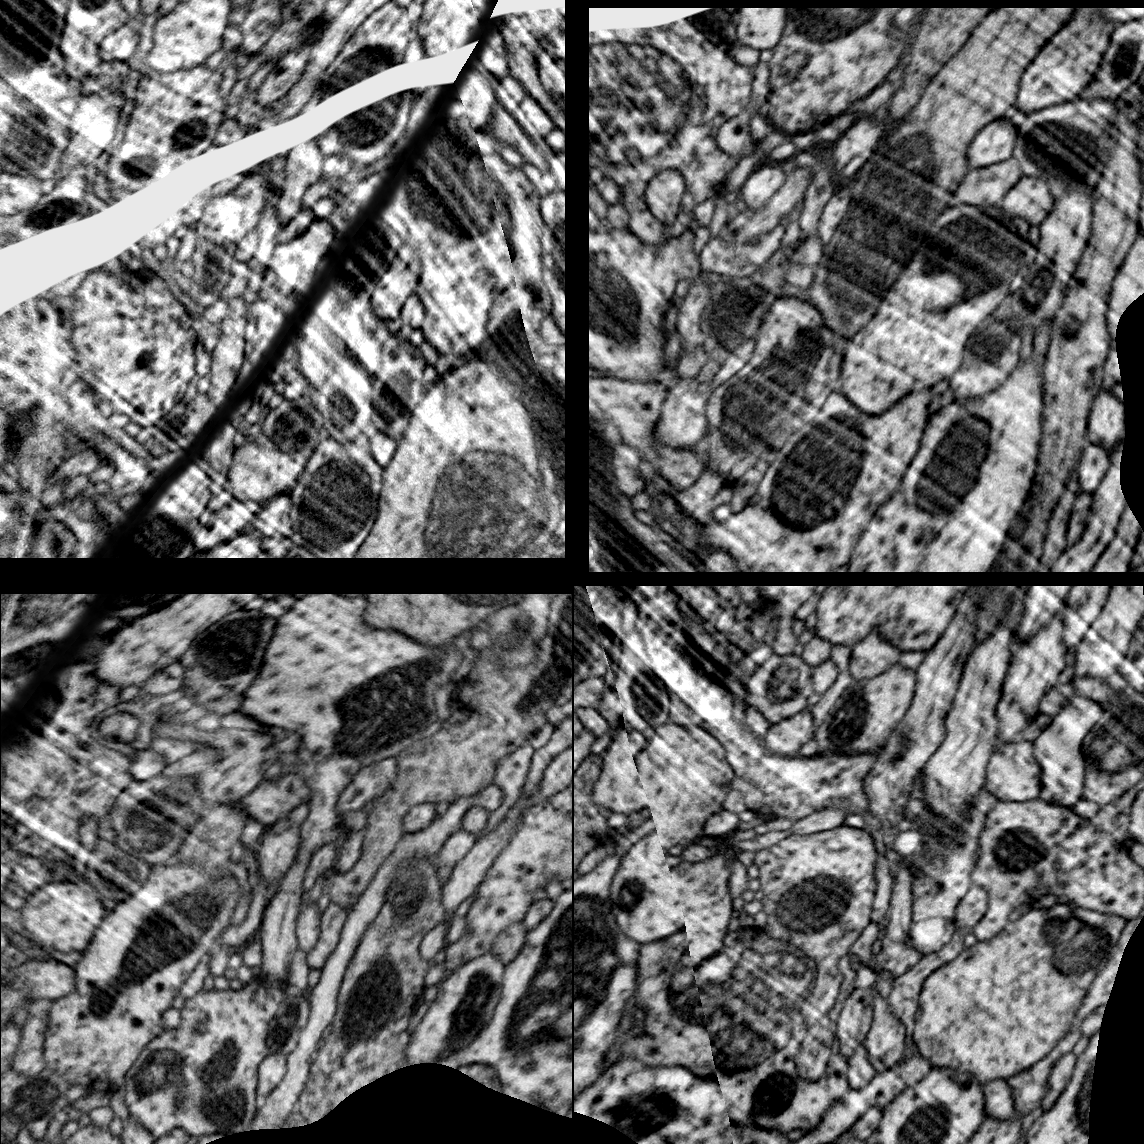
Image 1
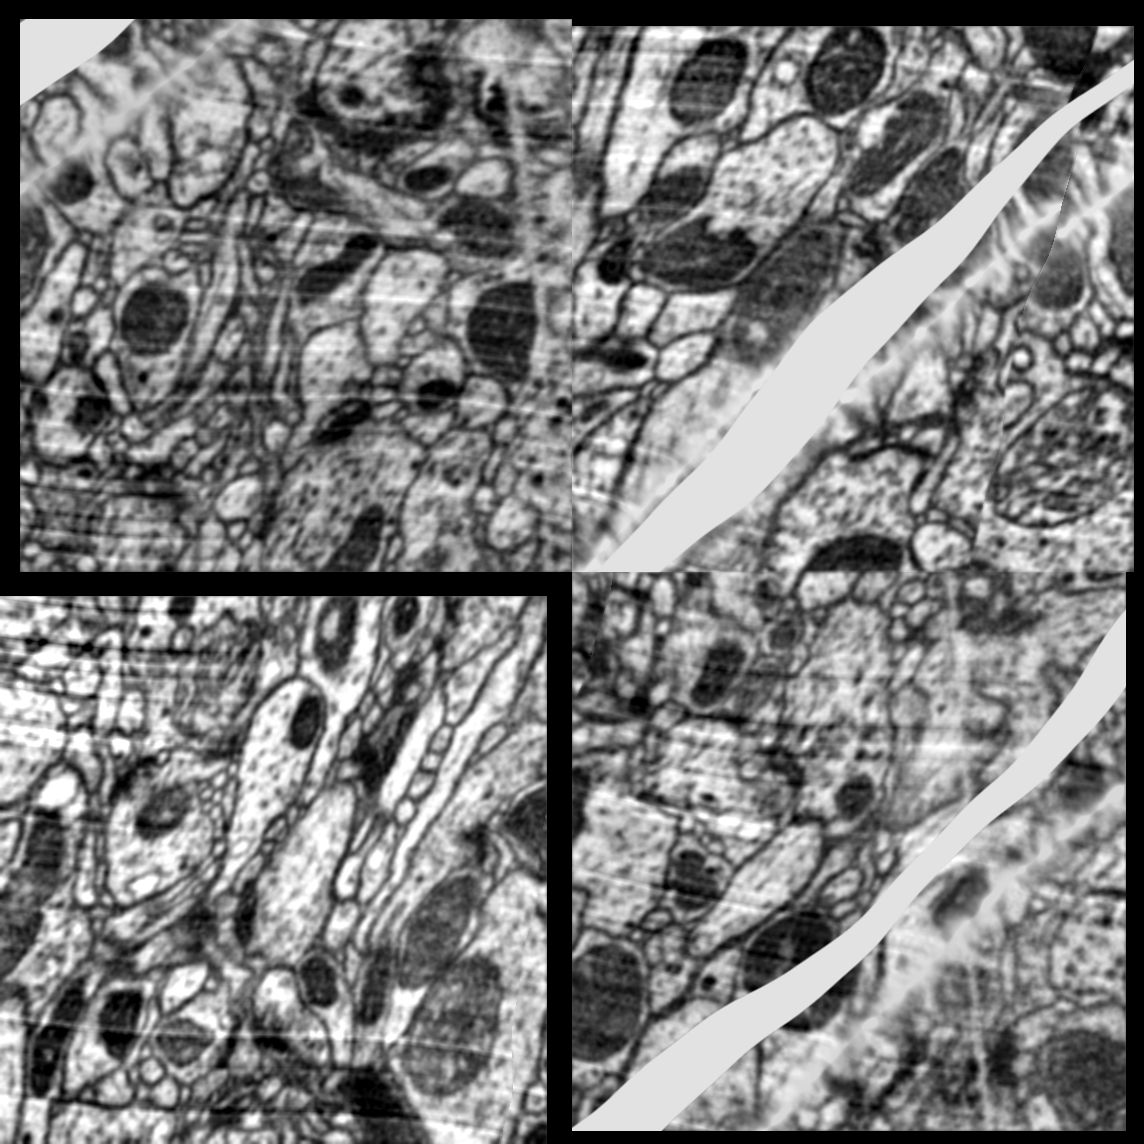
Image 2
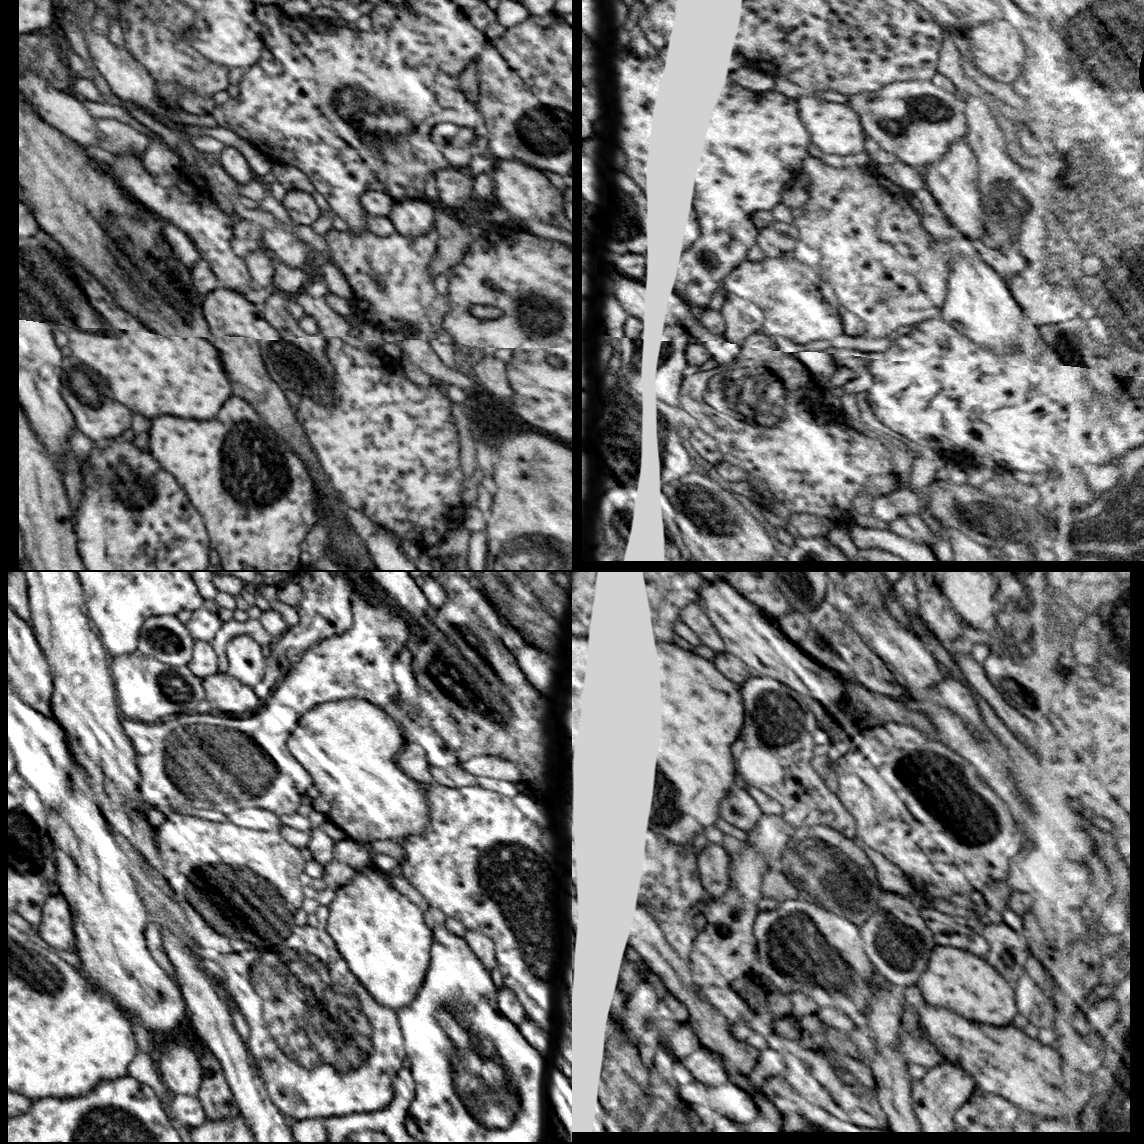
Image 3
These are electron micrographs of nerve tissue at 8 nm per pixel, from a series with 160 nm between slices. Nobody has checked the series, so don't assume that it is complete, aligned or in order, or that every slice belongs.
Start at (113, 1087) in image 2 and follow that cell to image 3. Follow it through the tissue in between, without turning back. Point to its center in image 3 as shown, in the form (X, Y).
(163, 637)

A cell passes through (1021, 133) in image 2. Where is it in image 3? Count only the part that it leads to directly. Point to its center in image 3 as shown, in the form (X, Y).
(393, 292)

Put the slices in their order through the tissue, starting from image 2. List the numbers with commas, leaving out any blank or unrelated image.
2, 1, 3

